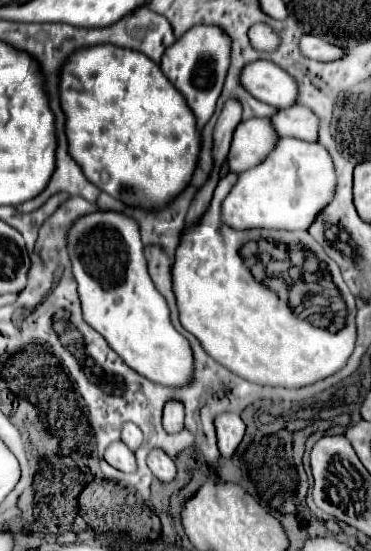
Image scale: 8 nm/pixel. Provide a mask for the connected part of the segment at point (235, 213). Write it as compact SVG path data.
M280 138L264 162L238 174L236 184L222 204L222 220L232 228L286 228L306 230L312 218L328 200L336 186L332 158L318 142Z

